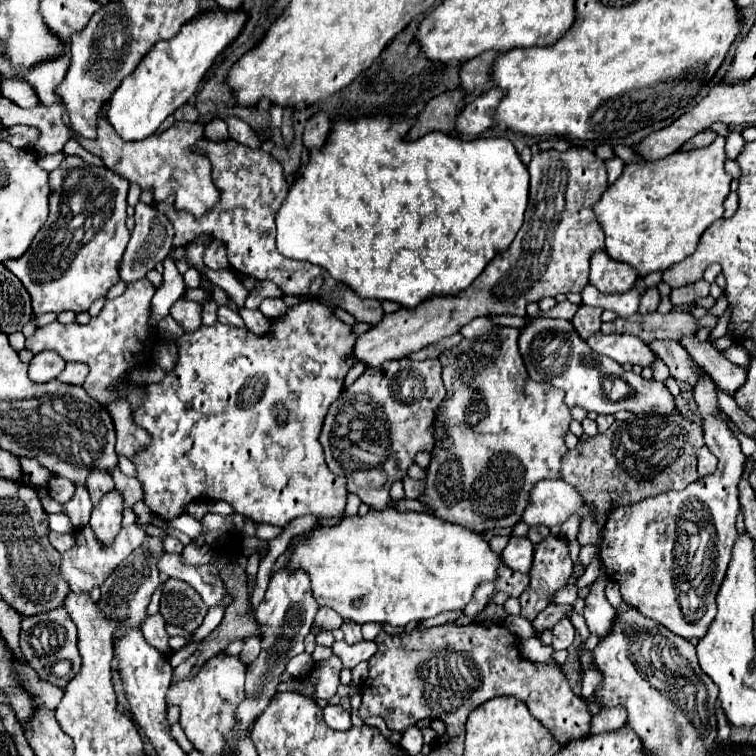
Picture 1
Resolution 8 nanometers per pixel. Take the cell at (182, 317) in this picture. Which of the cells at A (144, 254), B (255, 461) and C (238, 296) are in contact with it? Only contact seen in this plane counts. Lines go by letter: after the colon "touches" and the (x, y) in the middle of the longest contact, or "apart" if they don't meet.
A: apart
B: touches (194, 330)
C: apart

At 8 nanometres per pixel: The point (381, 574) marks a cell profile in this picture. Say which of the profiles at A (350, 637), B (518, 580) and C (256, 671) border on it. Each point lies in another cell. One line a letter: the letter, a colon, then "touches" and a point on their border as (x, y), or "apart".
A: touches (353, 622)
B: touches (498, 574)
C: touches (309, 580)

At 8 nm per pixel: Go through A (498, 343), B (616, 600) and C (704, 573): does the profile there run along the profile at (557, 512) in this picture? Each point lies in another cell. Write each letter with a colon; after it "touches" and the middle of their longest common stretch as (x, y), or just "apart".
A: touches (531, 491)
B: apart
C: touches (606, 520)

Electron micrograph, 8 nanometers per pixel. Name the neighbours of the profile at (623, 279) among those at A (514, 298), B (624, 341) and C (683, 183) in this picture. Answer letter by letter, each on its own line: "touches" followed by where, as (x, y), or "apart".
A: touches (589, 263)
B: apart
C: touches (622, 262)

